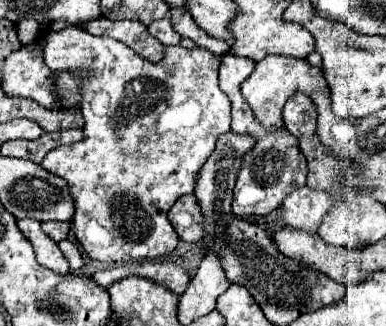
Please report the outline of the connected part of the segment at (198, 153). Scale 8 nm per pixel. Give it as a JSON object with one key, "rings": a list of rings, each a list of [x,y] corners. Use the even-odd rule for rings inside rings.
{"rings":[[[69,26],[63,28],[59,32],[49,32],[43,48],[45,54],[45,64],[51,70],[63,70],[63,72],[81,72],[81,112],[85,118],[85,140],[77,142],[73,146],[61,146],[55,148],[53,152],[49,152],[45,156],[45,160],[41,162],[41,166],[57,176],[61,176],[71,190],[71,196],[75,198],[75,216],[73,216],[73,226],[75,226],[75,236],[79,240],[79,244],[85,248],[85,252],[89,254],[89,258],[93,260],[101,260],[101,262],[127,262],[127,260],[135,260],[135,262],[143,262],[143,260],[153,260],[153,258],[161,258],[167,256],[175,250],[179,236],[173,230],[171,222],[167,220],[167,210],[177,202],[179,196],[183,194],[191,194],[193,192],[193,180],[197,178],[197,172],[201,170],[201,164],[205,164],[205,160],[209,158],[209,154],[215,148],[217,142],[217,134],[223,134],[231,128],[231,104],[229,98],[219,90],[219,82],[217,82],[217,70],[219,70],[219,56],[211,54],[205,48],[195,48],[195,50],[187,50],[183,46],[173,46],[173,48],[165,48],[165,56],[161,62],[153,64],[141,56],[137,56],[131,48],[127,48],[125,44],[107,38],[107,36],[93,36],[77,26]],[[121,214],[123,218],[115,220],[113,216]]]}

